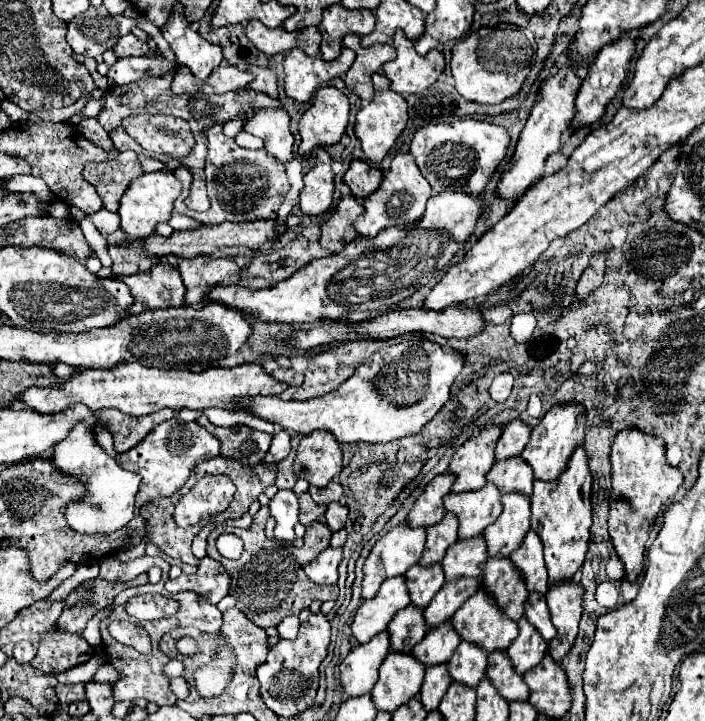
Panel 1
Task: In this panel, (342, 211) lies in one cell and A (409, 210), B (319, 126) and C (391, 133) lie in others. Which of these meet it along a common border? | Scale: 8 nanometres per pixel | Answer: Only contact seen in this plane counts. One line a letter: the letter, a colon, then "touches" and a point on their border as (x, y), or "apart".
A: touches (357, 217)
B: apart
C: apart

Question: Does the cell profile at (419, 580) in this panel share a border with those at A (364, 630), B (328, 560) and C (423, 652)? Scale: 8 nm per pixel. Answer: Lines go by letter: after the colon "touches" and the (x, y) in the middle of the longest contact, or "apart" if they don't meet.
A: touches (407, 591)
B: apart
C: apart

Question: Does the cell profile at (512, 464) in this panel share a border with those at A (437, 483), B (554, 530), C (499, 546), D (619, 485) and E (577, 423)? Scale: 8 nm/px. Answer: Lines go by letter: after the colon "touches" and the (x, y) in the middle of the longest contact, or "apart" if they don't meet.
A: apart
B: touches (533, 488)
C: touches (517, 492)
D: apart
E: touches (527, 464)

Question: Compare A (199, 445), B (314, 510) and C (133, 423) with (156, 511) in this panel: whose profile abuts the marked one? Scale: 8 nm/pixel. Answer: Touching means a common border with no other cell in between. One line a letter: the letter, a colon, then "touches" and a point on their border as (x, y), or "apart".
A: touches (171, 495)
B: apart
C: apart

